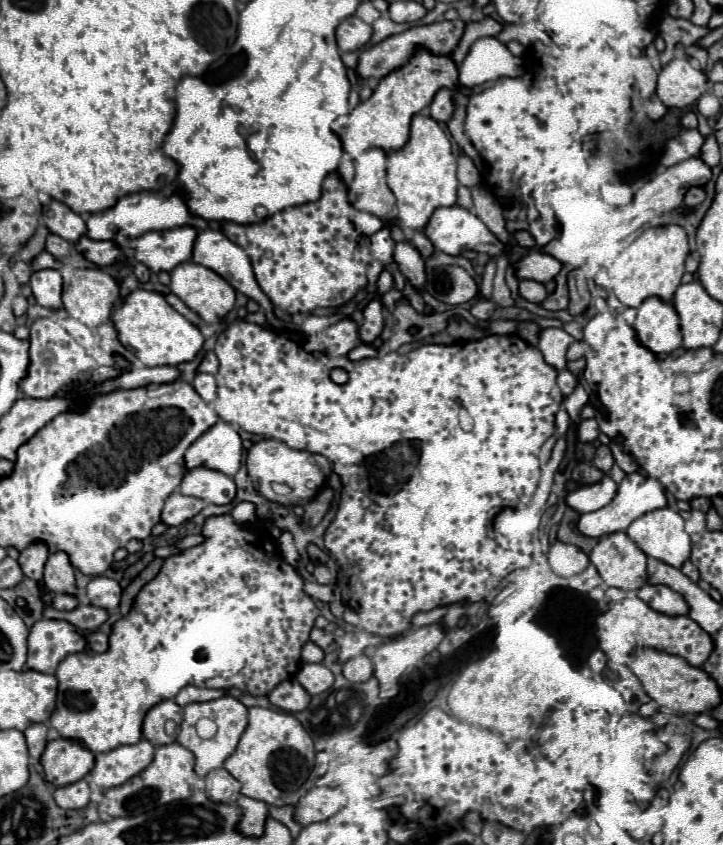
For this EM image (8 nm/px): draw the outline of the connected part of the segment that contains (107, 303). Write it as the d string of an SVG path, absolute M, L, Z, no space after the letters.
M89 267L89 269L67 269L63 273L63 307L67 309L69 317L81 321L87 327L99 327L111 319L113 307L119 299L119 285L117 281L105 273L103 269Z

